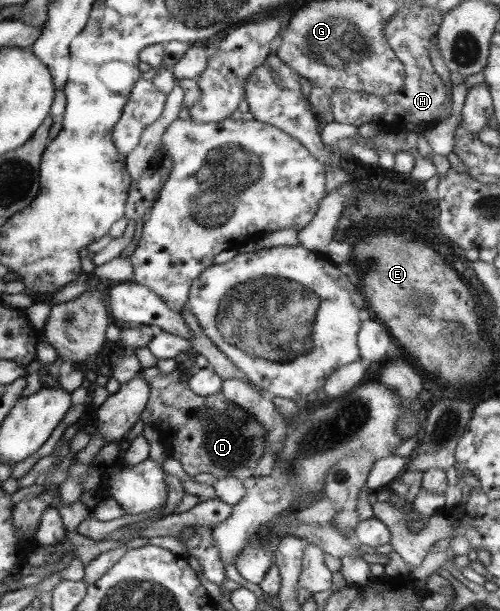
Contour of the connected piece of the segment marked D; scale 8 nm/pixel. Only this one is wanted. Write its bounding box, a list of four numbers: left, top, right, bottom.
[139,366,266,479]

